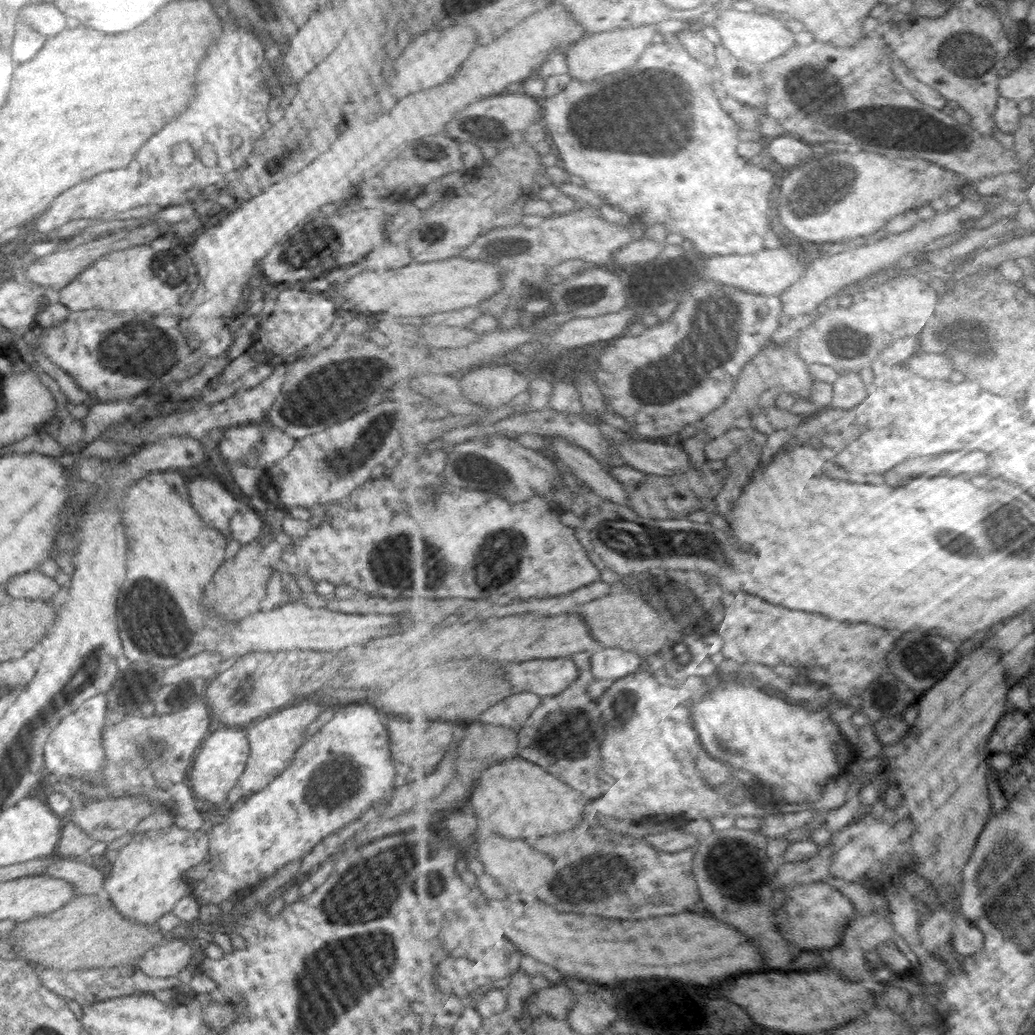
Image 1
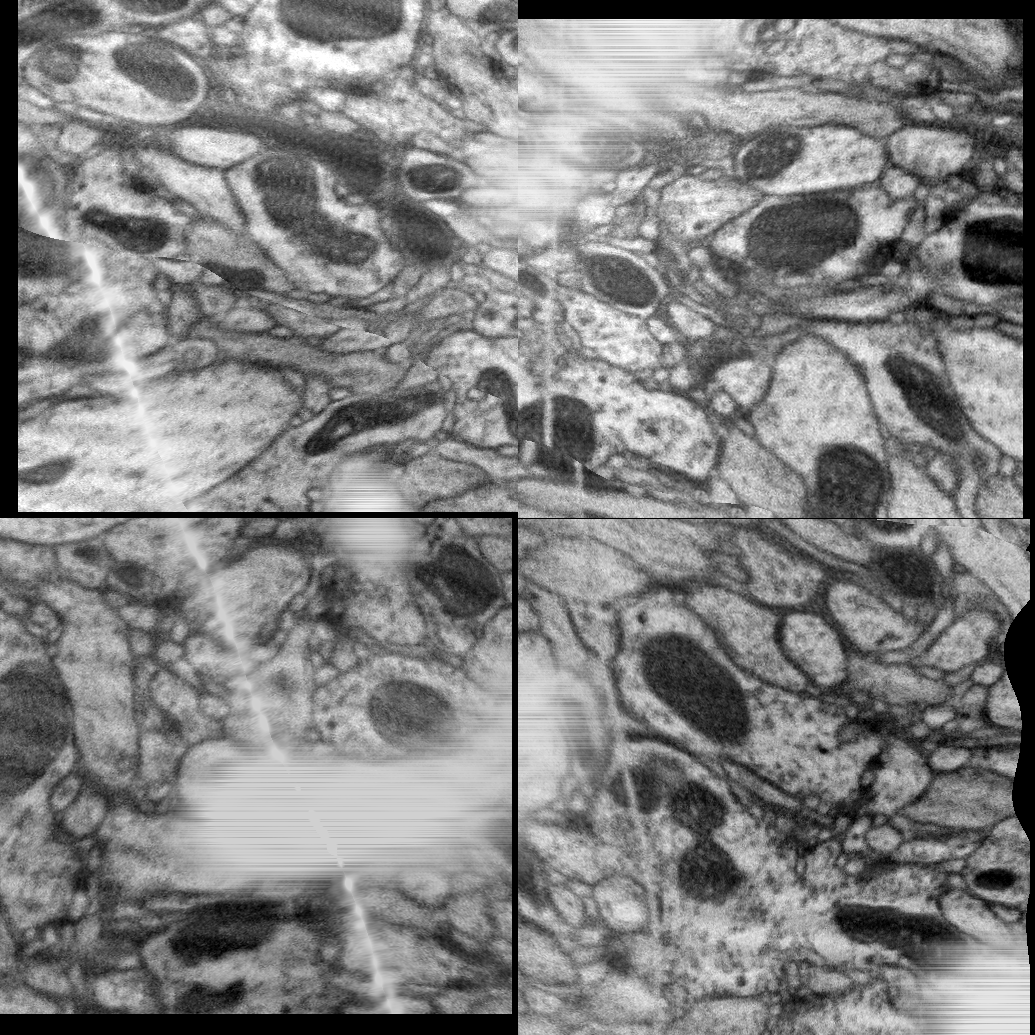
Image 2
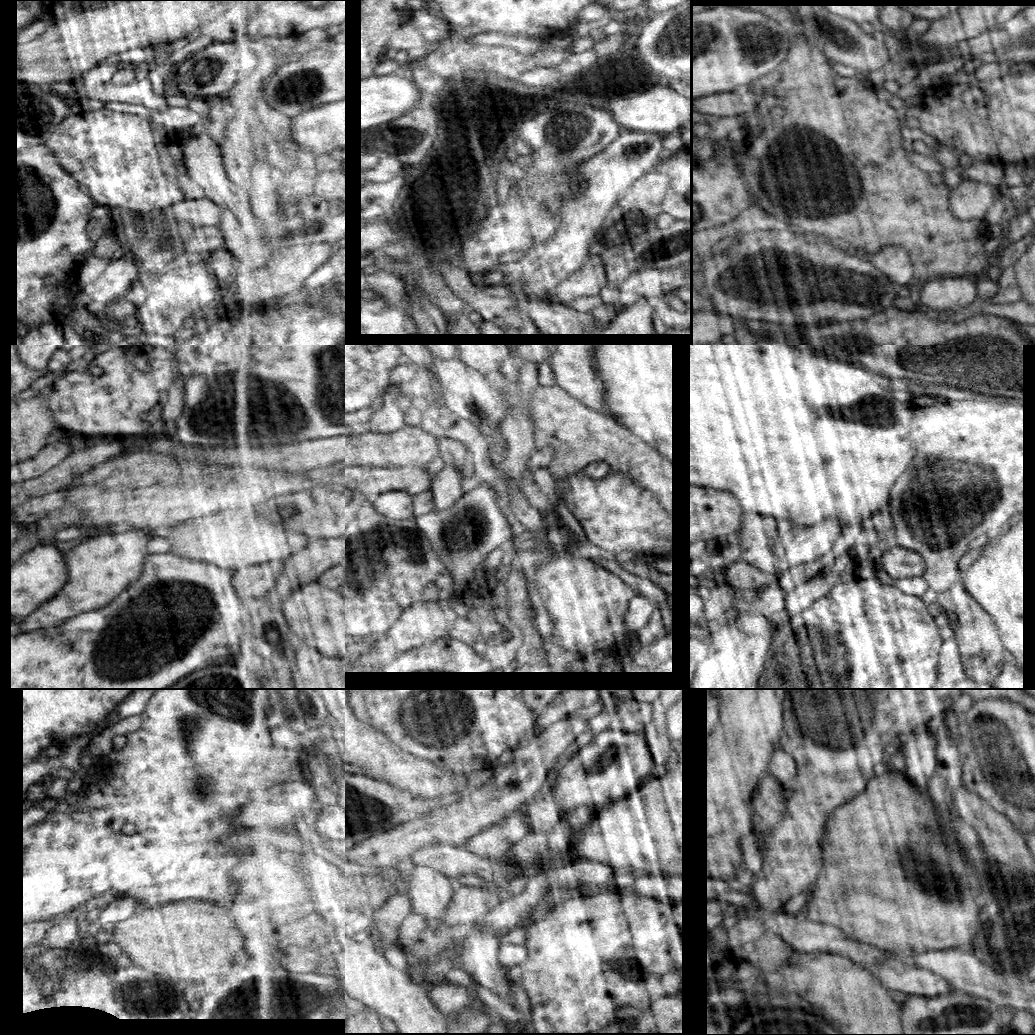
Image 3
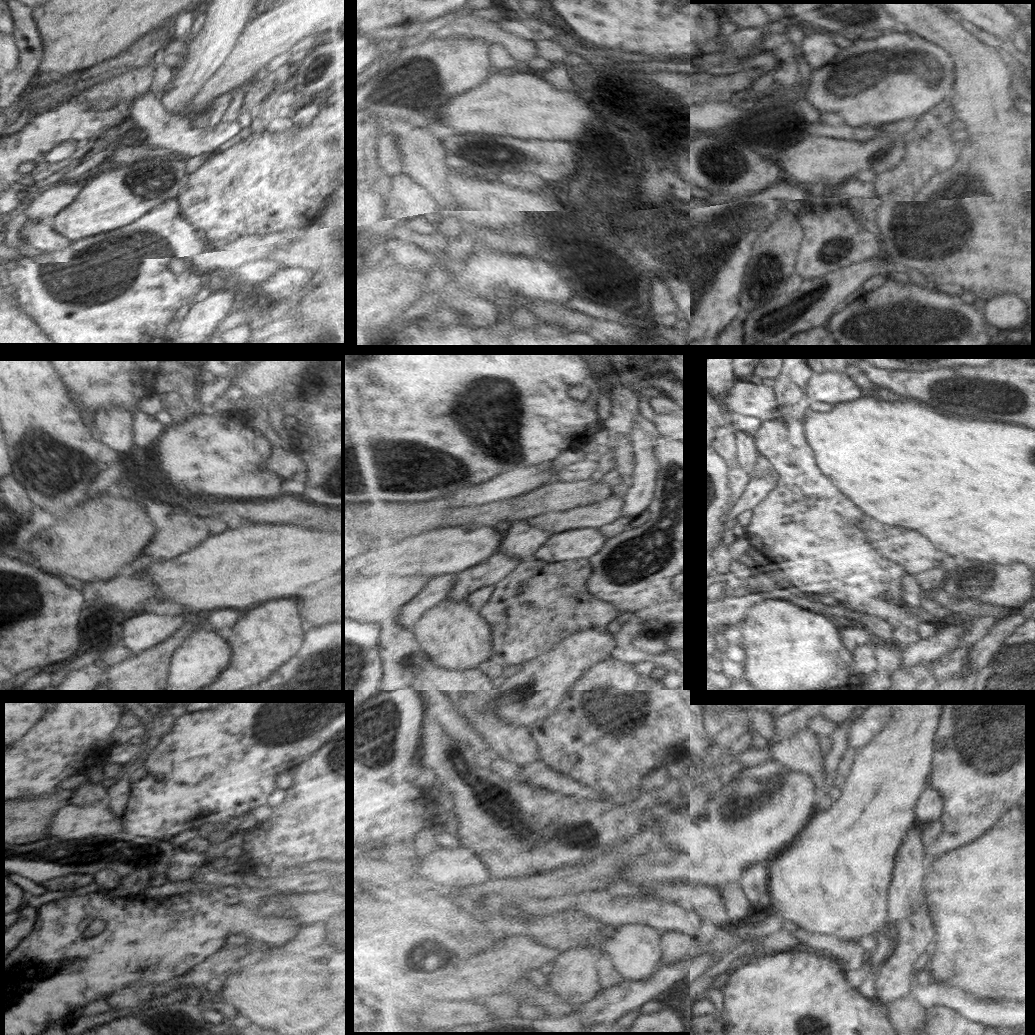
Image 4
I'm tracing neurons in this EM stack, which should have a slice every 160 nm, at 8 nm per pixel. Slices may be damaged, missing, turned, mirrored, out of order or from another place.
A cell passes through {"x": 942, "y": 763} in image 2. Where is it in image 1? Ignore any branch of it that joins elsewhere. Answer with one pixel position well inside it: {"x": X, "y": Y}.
{"x": 86, "y": 881}

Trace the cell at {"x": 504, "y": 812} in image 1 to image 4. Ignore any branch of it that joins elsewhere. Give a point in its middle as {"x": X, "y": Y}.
{"x": 457, "y": 637}

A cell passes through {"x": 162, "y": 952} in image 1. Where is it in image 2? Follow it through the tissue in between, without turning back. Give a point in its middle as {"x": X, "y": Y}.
{"x": 885, "y": 839}

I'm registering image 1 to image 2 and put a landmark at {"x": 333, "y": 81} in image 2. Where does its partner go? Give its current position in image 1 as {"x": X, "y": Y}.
{"x": 658, "y": 197}

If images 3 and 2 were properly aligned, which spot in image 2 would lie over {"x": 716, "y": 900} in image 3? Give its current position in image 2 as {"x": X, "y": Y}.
{"x": 107, "y": 944}

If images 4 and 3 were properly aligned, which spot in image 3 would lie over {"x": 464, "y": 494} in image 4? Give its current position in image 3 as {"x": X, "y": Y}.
{"x": 320, "y": 450}

